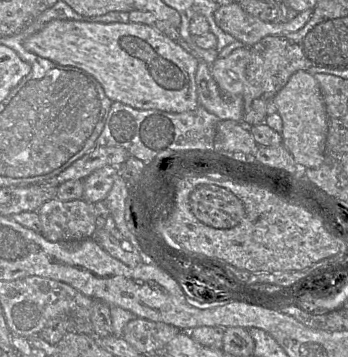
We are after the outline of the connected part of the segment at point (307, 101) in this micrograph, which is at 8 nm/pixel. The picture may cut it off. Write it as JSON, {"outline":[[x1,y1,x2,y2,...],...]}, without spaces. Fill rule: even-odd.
{"outline":[[306,71,295,72,274,95,273,102,282,119,282,145,290,152,296,164,306,169,318,168,324,159,328,118,320,86,314,76]]}

